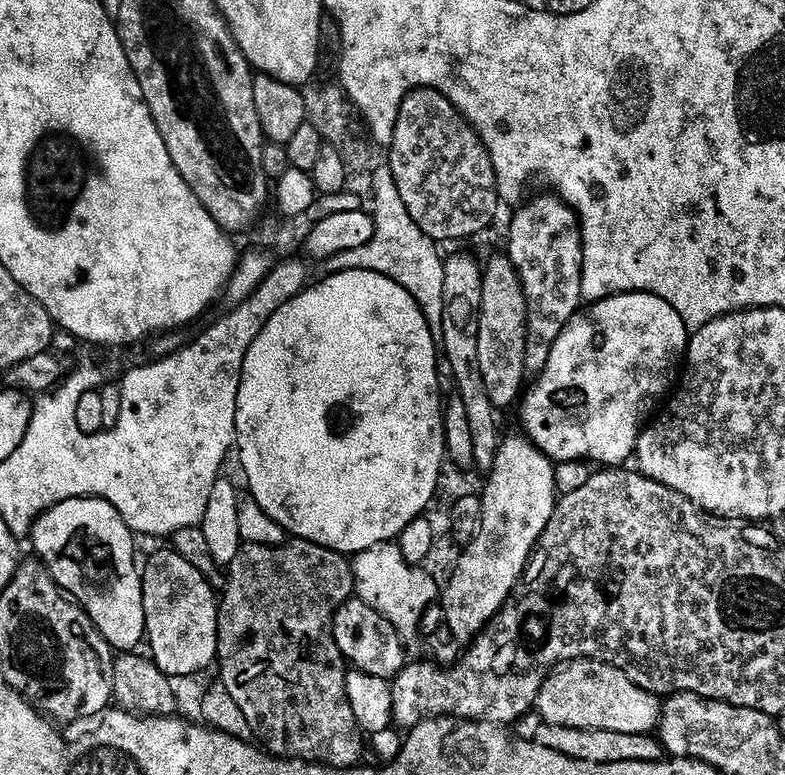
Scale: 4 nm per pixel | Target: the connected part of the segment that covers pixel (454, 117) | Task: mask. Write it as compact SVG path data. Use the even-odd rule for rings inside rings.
M418 88L408 93L400 103L394 138L387 152L386 165L393 171L410 217L430 239L468 240L491 226L498 197L492 159L471 124L441 92Z

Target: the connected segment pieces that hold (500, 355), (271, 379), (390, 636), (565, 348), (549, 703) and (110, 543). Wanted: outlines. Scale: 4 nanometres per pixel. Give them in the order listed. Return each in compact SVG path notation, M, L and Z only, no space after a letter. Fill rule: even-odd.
M507 255L496 256L487 265L483 265L482 300L480 310L480 325L478 326L478 359L482 368L482 379L486 384L490 402L496 410L508 408L521 399L525 387L526 373L526 342L528 341L528 303L524 301L524 290L520 287L520 278L516 275L516 267Z
M350 269L348 272L336 272L330 275L329 280L324 280L321 284L313 283L304 289L292 299L290 302L283 304L277 312L271 316L266 322L266 326L262 330L262 334L258 334L254 338L254 342L250 346L250 350L244 359L242 366L242 374L240 375L240 385L238 386L238 406L236 407L236 443L235 447L240 448L240 464L244 467L244 476L248 479L247 491L258 502L258 506L262 506L262 510L266 510L266 514L270 514L270 518L274 518L274 522L278 522L278 526L284 528L285 533L289 537L298 540L309 540L323 548L329 548L341 554L355 554L357 552L365 552L370 550L370 546L378 546L379 544L387 544L395 541L402 534L402 530L406 530L406 526L410 526L410 522L421 519L425 515L424 512L428 508L428 503L436 496L436 487L440 484L440 471L446 467L446 453L444 443L444 408L442 407L442 397L440 398L440 368L436 365L436 352L438 356L438 340L434 335L432 337L432 328L428 325L428 320L424 317L424 312L420 309L421 301L416 299L403 289L398 282L392 281L382 274L367 272L366 270Z
M358 598L346 601L336 611L336 616L332 619L332 637L334 642L338 642L338 650L345 661L357 672L374 674L378 678L391 681L404 669L405 641L401 640L386 617Z
M621 292L581 307L558 334L546 366L535 377L536 385L529 387L519 401L523 431L536 449L553 462L589 456L596 466L627 465L642 431L640 415L652 399L663 401L673 391L689 339L690 329L678 310L653 292Z
M570 660L544 677L535 711L540 712L539 719L545 724L648 734L657 723L661 707L661 697L639 688L621 668L600 660Z
M75 496L74 499L66 501L63 506L48 508L41 512L40 516L32 523L32 530L30 533L30 541L32 540L32 548L37 557L42 561L45 568L48 569L50 575L56 579L56 584L64 593L70 594L71 599L75 600L81 608L87 612L90 619L94 622L94 626L104 636L104 641L113 650L119 650L121 653L131 652L139 649L139 644L143 645L146 640L146 633L144 627L146 626L146 614L144 613L144 582L142 579L141 569L136 568L136 544L134 541L134 533L129 528L127 522L118 514L118 510L114 510L114 506L110 506L110 502L93 498L91 496Z

